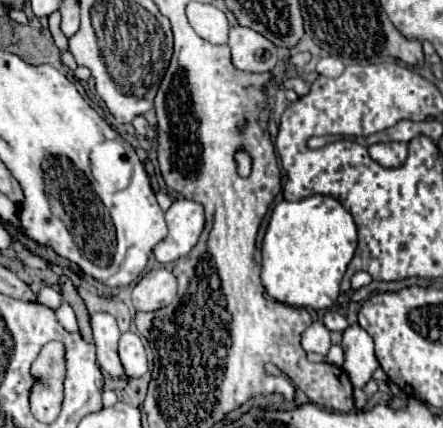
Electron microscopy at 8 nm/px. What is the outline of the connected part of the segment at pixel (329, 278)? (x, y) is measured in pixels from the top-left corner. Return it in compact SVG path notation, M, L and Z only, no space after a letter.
M311 195L301 201L281 201L271 219L261 247L261 283L269 297L315 311L329 309L339 297L339 283L357 247L353 217L327 195Z

